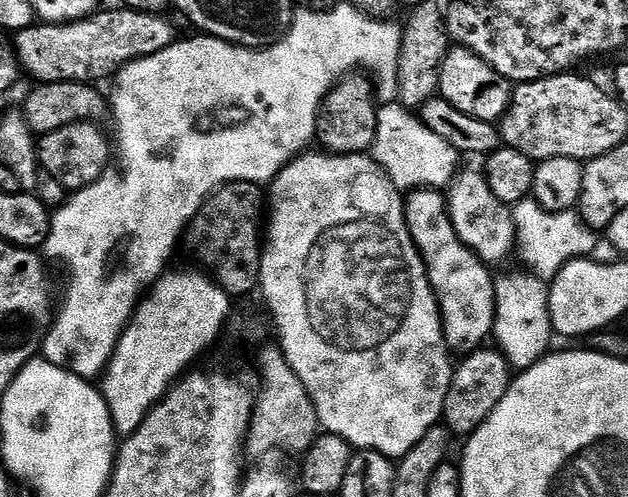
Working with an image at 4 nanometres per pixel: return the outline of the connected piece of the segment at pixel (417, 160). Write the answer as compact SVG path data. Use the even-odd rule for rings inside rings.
M386 101L378 109L377 118L378 127L371 154L398 191L411 192L425 187L441 190L453 182L461 154L430 131L402 102Z

